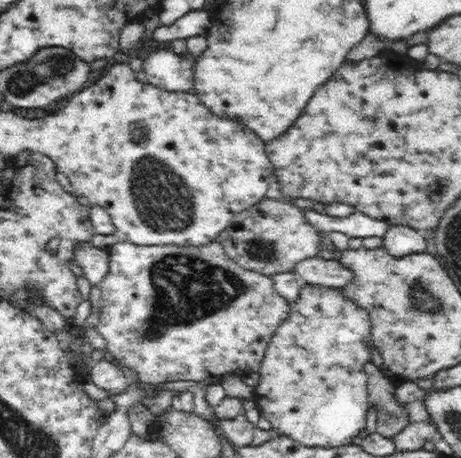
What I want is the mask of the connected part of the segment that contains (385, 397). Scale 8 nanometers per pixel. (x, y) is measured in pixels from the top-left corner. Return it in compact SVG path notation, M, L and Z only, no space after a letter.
M371 360L363 365L365 374L367 375L367 397L368 410L372 408L376 415L375 427L376 432L385 437L394 437L401 432L402 428L409 422L407 409L403 405L397 405L393 401L393 394L395 394L396 386L393 385L387 377L385 377L380 370L375 366Z

